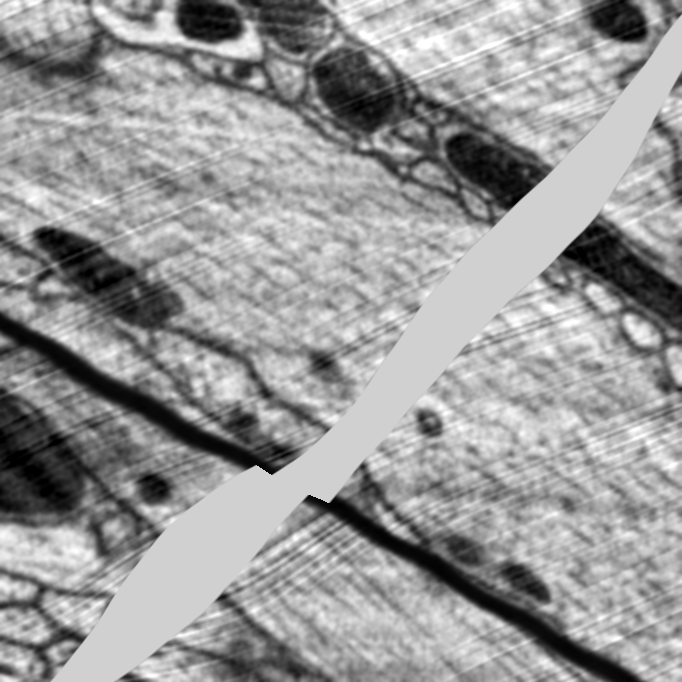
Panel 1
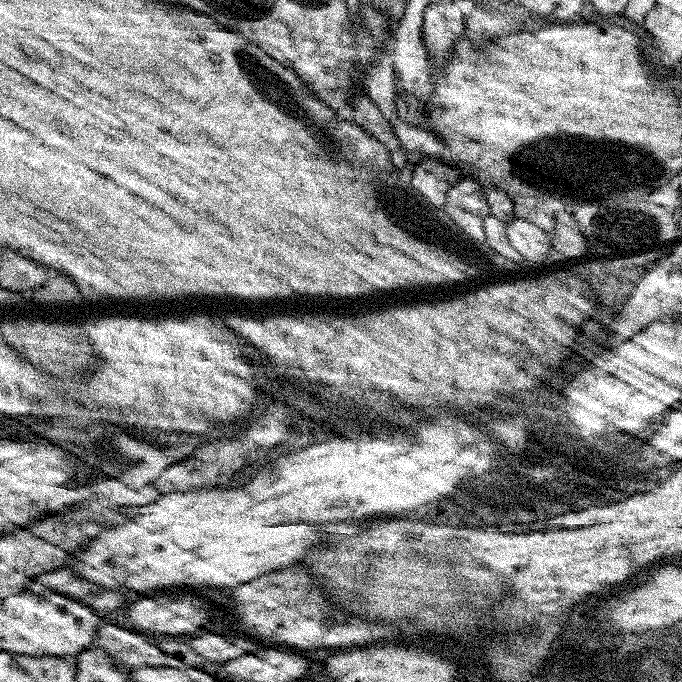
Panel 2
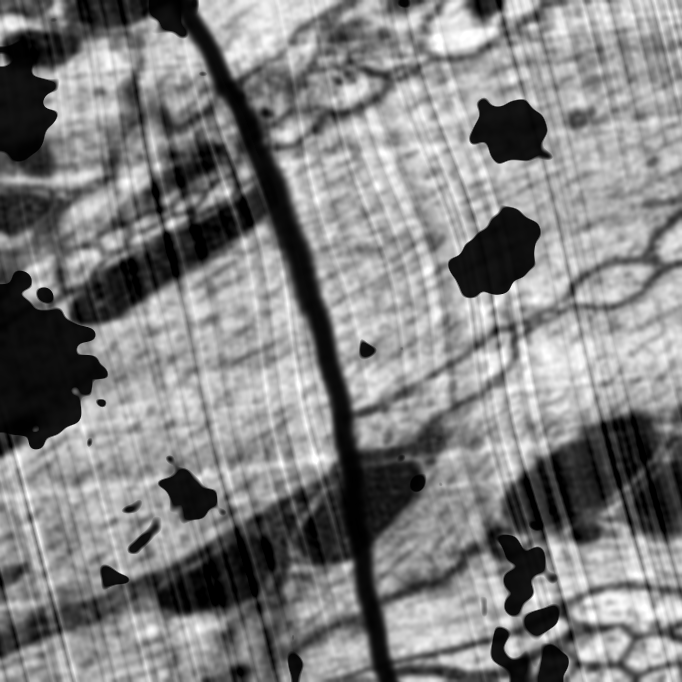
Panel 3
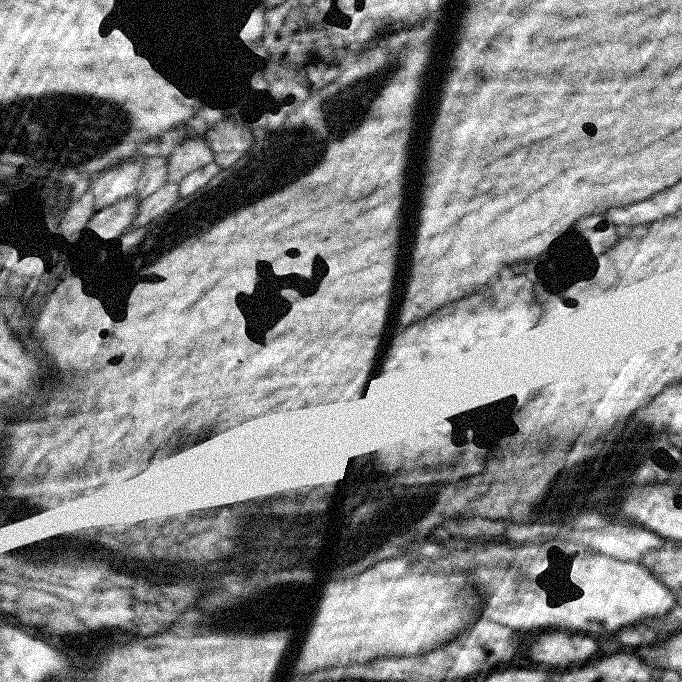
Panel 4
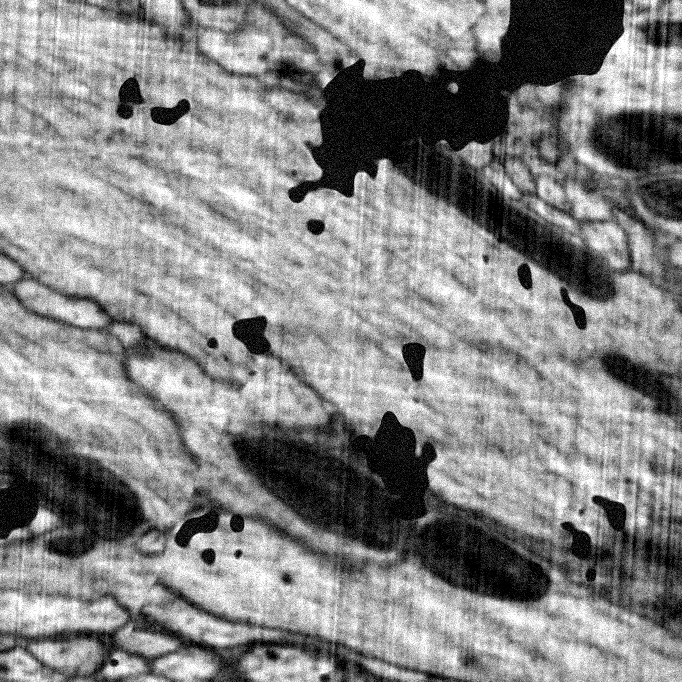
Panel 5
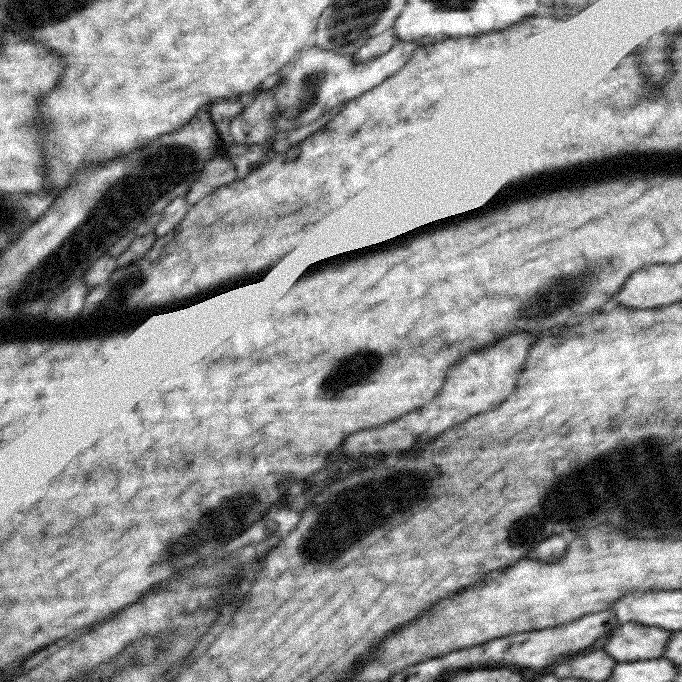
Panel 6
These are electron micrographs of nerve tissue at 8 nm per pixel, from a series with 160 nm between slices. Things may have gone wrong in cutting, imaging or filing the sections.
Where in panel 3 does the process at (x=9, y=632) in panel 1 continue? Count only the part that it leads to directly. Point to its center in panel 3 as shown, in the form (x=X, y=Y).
(x=606, y=647)

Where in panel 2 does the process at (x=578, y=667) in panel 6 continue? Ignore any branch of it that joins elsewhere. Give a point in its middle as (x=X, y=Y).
(x=217, y=648)

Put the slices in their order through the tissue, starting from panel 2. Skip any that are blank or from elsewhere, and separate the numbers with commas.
2, 4, 5, 3, 6, 1

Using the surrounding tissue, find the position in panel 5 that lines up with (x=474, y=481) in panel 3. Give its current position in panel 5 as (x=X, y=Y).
(x=172, y=491)

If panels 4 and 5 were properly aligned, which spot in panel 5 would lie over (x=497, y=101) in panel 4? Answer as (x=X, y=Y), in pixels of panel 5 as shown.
(x=134, y=164)

